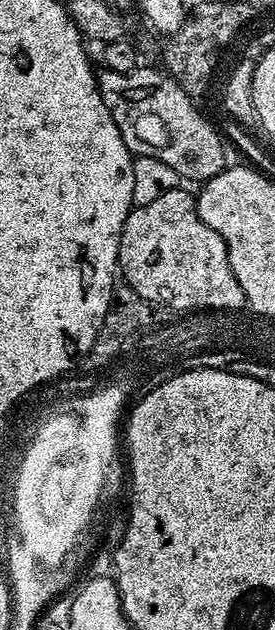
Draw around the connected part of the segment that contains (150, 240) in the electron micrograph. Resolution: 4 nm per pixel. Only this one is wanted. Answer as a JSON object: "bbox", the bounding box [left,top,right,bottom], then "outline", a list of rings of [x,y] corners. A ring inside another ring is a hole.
{"bbox":[118,187,245,311],"outline":[[[185,187],[164,191],[164,195],[152,199],[152,203],[131,208],[120,235],[118,269],[121,280],[130,285],[136,295],[140,295],[155,307],[171,305],[178,311],[185,311],[194,305],[238,305],[239,301],[245,298],[244,291],[232,271],[224,239],[219,233],[212,231],[212,227],[208,227],[204,219],[200,219],[195,194],[189,193]]]}

